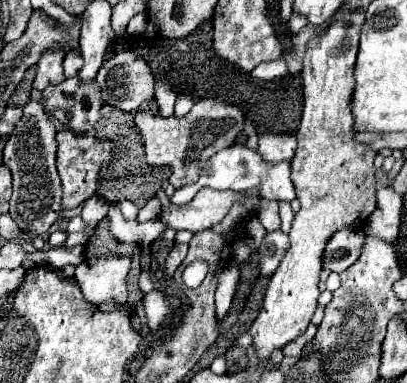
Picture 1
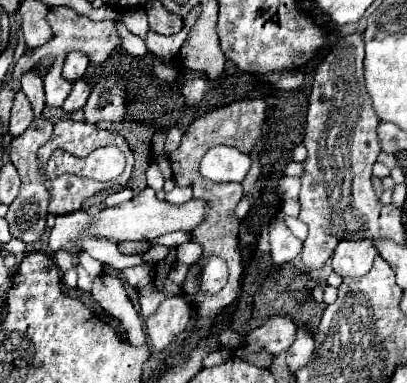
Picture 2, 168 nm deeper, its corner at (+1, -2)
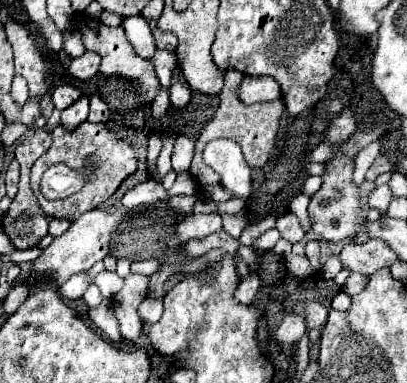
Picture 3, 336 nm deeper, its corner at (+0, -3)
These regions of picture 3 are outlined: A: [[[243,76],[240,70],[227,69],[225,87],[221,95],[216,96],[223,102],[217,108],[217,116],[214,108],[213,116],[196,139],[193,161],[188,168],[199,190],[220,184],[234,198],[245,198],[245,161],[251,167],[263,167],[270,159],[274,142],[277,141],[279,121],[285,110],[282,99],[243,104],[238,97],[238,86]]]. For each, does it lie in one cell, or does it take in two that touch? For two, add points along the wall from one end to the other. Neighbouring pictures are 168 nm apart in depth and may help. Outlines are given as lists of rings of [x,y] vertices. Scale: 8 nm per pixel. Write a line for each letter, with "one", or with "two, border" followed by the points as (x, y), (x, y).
A: two, border (246, 160), (231, 139), (209, 141), (201, 152), (201, 159), (219, 176), (220, 183)

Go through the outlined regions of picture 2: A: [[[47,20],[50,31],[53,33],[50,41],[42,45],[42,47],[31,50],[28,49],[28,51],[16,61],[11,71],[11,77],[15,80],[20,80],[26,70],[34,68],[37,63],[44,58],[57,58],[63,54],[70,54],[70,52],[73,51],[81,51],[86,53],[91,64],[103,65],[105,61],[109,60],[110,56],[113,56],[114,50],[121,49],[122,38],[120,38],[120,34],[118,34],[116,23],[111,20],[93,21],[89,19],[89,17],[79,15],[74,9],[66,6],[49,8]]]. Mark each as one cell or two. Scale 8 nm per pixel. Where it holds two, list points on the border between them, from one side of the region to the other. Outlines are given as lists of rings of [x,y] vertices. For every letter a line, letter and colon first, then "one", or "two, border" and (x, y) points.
A: one

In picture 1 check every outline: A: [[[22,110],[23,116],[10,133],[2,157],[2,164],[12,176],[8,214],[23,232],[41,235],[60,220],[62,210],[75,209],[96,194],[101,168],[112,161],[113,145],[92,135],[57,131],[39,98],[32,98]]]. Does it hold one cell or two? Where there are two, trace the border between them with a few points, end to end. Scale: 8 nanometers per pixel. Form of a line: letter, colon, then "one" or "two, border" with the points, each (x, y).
A: two, border (58, 131), (55, 134), (55, 165), (61, 183), (60, 206), (62, 209)

